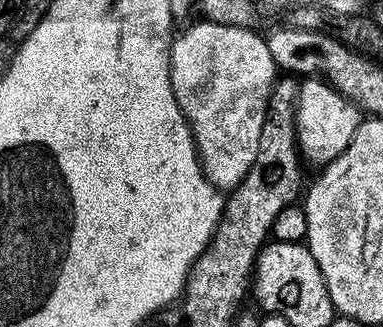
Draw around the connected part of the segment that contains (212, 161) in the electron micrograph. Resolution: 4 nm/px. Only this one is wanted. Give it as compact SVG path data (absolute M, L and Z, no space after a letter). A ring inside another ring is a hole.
M202 19L196 22L196 25L188 24L188 29L171 42L173 95L195 136L195 150L199 152L203 174L216 189L230 191L249 175L249 167L253 167L253 159L257 159L257 142L261 139L271 88L277 80L277 68L269 53L266 36L258 37L255 29L225 27Z

